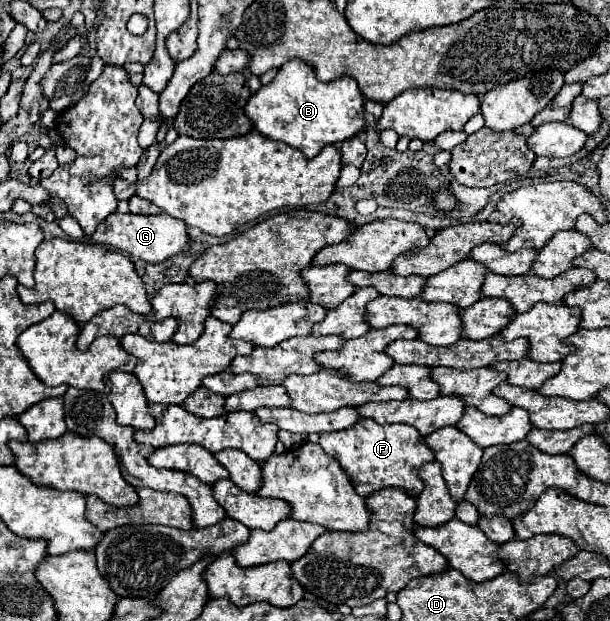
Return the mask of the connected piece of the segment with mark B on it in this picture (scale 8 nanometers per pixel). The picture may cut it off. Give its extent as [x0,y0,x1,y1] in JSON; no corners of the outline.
[245,59,365,159]

